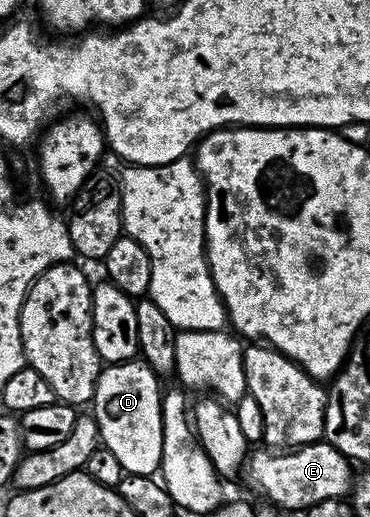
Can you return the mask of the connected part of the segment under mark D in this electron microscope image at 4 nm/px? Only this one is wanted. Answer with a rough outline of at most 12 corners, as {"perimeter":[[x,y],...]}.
{"perimeter":[[144,361],[94,380],[100,443],[152,477],[166,450],[161,376]]}

